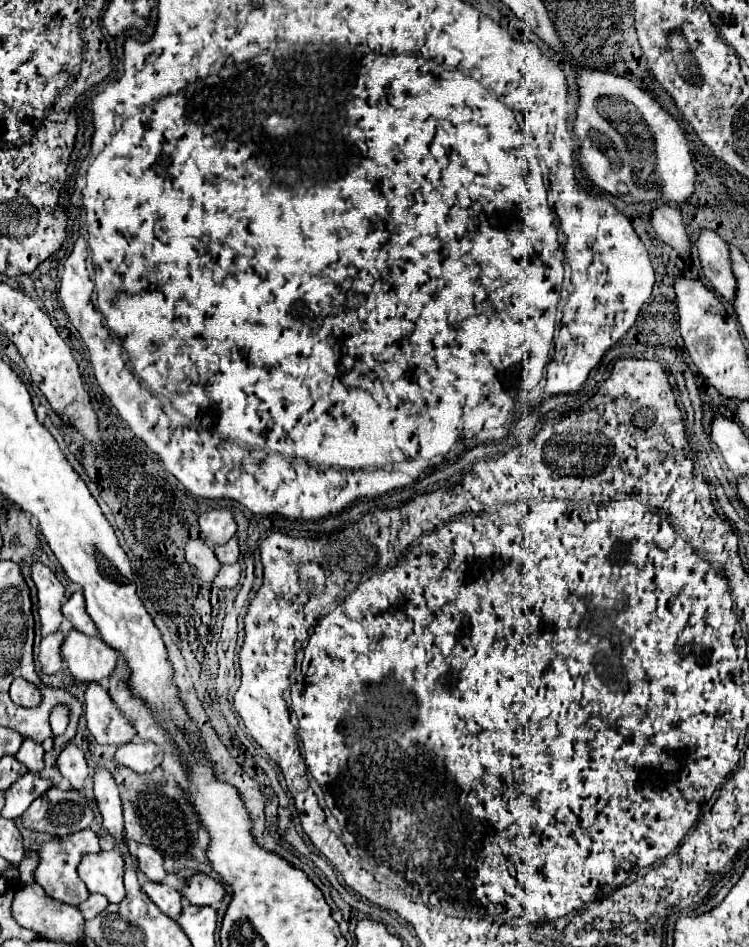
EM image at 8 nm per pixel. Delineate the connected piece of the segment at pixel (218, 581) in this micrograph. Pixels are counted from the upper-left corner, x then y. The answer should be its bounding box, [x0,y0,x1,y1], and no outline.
[214,564,240,588]

